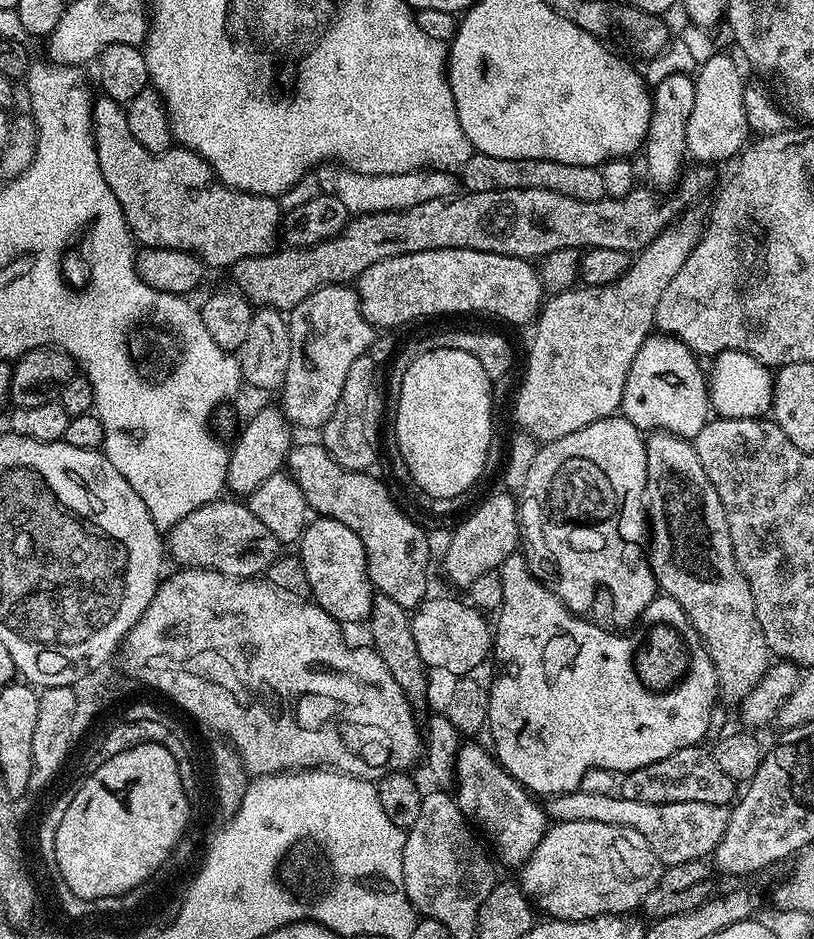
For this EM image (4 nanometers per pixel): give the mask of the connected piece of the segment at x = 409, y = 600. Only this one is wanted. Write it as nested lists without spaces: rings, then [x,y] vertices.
[[[320,442],[316,444],[297,443],[288,453],[286,471],[294,482],[298,482],[309,509],[316,516],[334,518],[342,522],[342,526],[350,526],[350,530],[354,530],[354,534],[362,538],[362,546],[366,550],[368,577],[373,589],[381,596],[394,598],[398,606],[415,610],[430,592],[428,589],[428,536],[392,501],[387,486],[378,477],[372,476],[371,471],[346,470],[324,449],[323,443]]]

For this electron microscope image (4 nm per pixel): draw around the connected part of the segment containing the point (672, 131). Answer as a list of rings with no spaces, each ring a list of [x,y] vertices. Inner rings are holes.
[[[672,72],[657,82],[656,88],[651,89],[652,113],[650,114],[650,126],[648,136],[642,145],[642,157],[644,164],[652,171],[651,187],[660,188],[677,187],[686,165],[684,160],[688,156],[686,146],[686,126],[690,123],[690,113],[694,110],[694,86],[695,79],[684,72]]]

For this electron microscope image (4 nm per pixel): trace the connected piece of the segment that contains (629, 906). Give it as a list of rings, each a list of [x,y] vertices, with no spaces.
[[[556,822],[547,829],[528,860],[519,866],[518,883],[525,896],[534,902],[535,907],[541,913],[545,912],[543,914],[545,917],[554,920],[593,920],[595,916],[619,916],[635,913],[635,908],[637,911],[643,905],[646,894],[650,894],[650,890],[654,890],[654,886],[660,881],[661,871],[662,865],[659,858],[654,854],[654,850],[650,850],[650,842],[646,842],[646,838],[642,838],[642,834],[638,834],[638,830],[626,826],[610,826],[606,822]]]

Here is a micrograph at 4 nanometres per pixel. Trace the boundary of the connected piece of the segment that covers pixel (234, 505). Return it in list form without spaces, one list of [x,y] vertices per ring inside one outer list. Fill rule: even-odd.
[[[221,498],[212,500],[206,506],[198,506],[182,522],[178,522],[173,528],[166,532],[166,552],[169,557],[177,560],[177,565],[189,568],[213,568],[216,572],[221,572],[227,576],[238,576],[241,578],[256,578],[267,573],[271,569],[273,562],[282,554],[282,545],[270,530],[266,530],[266,525],[260,519],[254,518],[254,514],[248,509],[247,503],[236,498]]]

